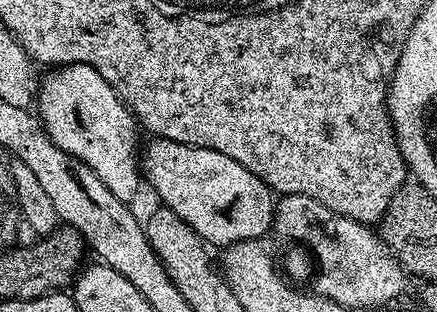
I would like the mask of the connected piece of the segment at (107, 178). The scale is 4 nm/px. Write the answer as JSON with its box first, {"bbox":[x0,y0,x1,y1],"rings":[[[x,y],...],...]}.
{"bbox":[38,63,142,204],"rings":[[[65,63],[57,66],[48,76],[41,78],[38,83],[38,114],[40,122],[44,125],[44,132],[66,153],[70,153],[78,161],[82,161],[90,170],[95,171],[98,181],[114,193],[126,204],[133,202],[132,198],[142,187],[142,167],[138,162],[138,143],[136,147],[136,131],[138,124],[132,116],[128,106],[116,92],[115,87],[111,87],[106,77],[98,73],[85,63]]]}

